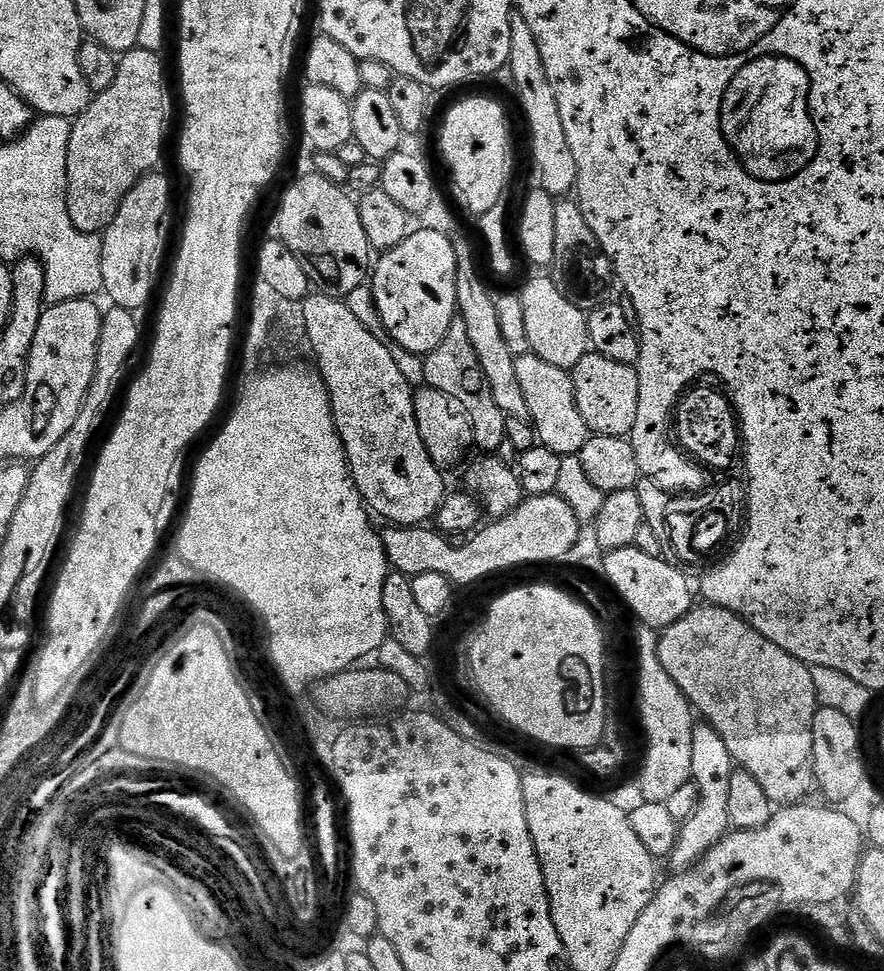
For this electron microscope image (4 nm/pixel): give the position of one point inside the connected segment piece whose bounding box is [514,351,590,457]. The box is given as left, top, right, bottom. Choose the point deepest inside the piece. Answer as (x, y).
(549, 390)

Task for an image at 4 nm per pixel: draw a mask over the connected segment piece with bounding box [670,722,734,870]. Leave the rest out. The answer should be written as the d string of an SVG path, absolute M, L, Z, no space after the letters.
M706 722L693 727L690 744L691 783L698 786L698 806L685 824L680 825L680 837L670 857L673 869L687 870L697 864L722 837L730 831L728 815L730 814L730 774L734 770L734 761L726 742Z

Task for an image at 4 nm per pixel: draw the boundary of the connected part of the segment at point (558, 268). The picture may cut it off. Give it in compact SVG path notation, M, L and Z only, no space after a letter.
M564 198L557 203L554 214L554 258L550 265L550 278L562 290L566 302L574 302L585 314L593 312L609 299L608 291L614 288L612 263L601 248L594 230L586 222L579 203Z

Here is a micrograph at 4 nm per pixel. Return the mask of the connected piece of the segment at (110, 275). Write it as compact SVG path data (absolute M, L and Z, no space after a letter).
M153 170L141 178L126 194L114 222L104 233L100 242L102 250L102 282L103 295L112 299L111 303L117 308L141 310L152 300L152 291L160 280L160 267L164 264L164 255L168 252L168 227L172 224L172 184L160 173Z

